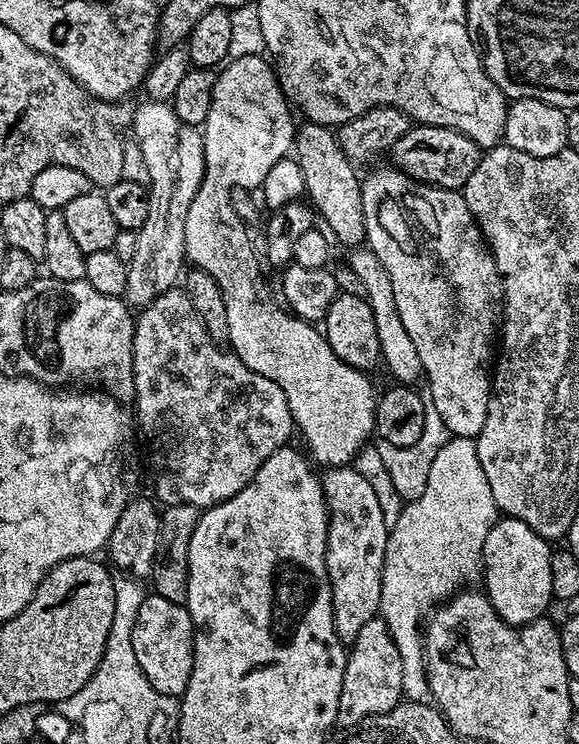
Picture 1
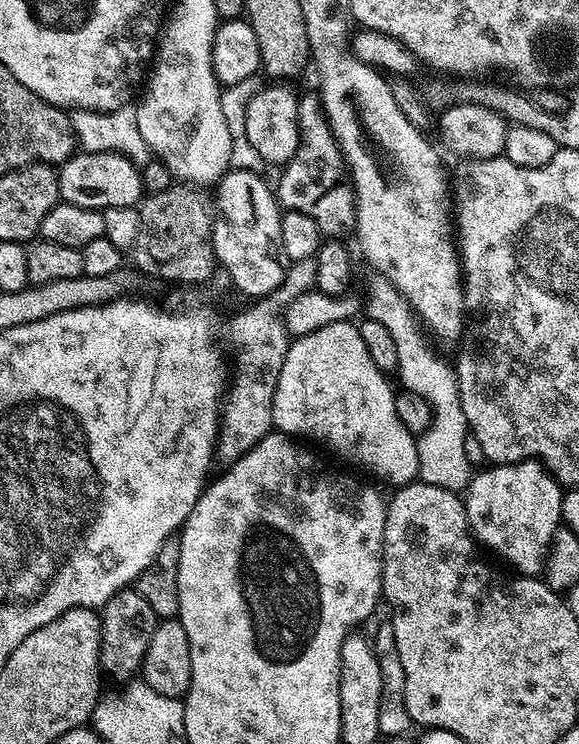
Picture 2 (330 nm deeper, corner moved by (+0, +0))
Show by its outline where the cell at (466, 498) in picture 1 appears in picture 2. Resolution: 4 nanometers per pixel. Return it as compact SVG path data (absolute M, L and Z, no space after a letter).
M375 275L366 300L366 314L371 320L382 322L394 338L398 349L398 377L405 389L414 394L422 394L432 407L432 425L420 435L416 442L418 450L419 479L430 486L442 486L446 490L460 494L468 487L473 469L468 469L468 452L464 447L470 444L470 429L466 414L462 414L460 391L456 381L456 370L432 349L428 341L429 333L412 308L407 297L402 295L387 278Z

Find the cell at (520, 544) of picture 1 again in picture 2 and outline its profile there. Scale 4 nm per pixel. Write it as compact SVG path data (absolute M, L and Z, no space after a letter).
M523 460L517 464L497 464L495 466L488 466L485 472L477 471L472 479L468 481L468 487L462 496L464 502L464 509L468 515L468 525L472 527L472 535L481 545L484 544L492 552L497 552L502 559L508 564L513 564L515 571L522 576L539 577L545 571L548 563L548 548L552 545L552 539L556 533L556 529L561 527L562 521L560 519L560 507L562 506L562 488L555 476L540 463L539 460Z

